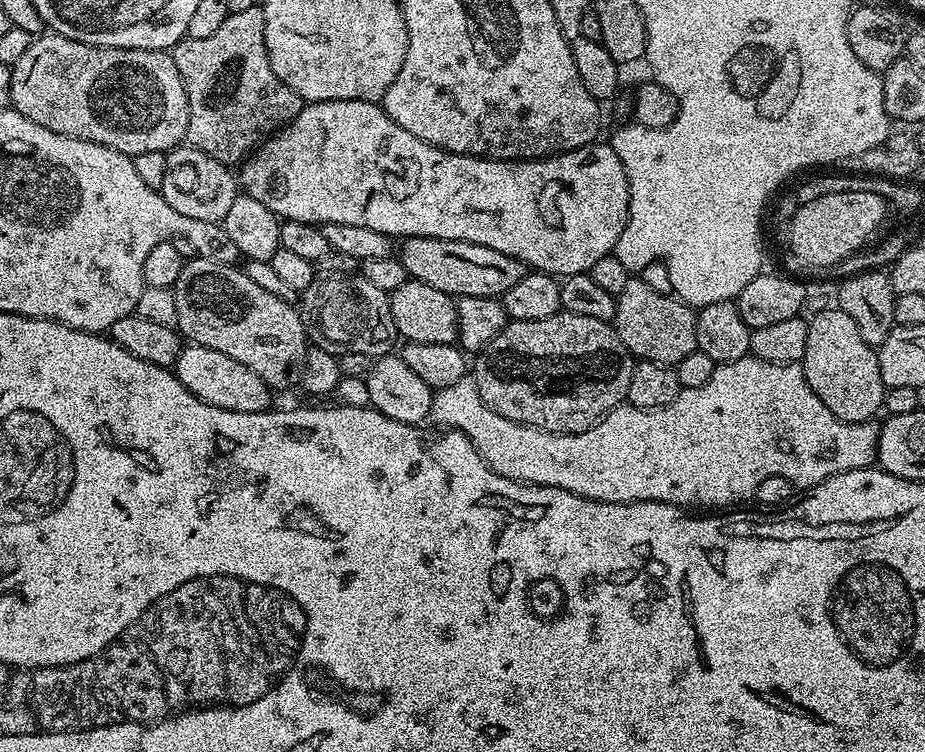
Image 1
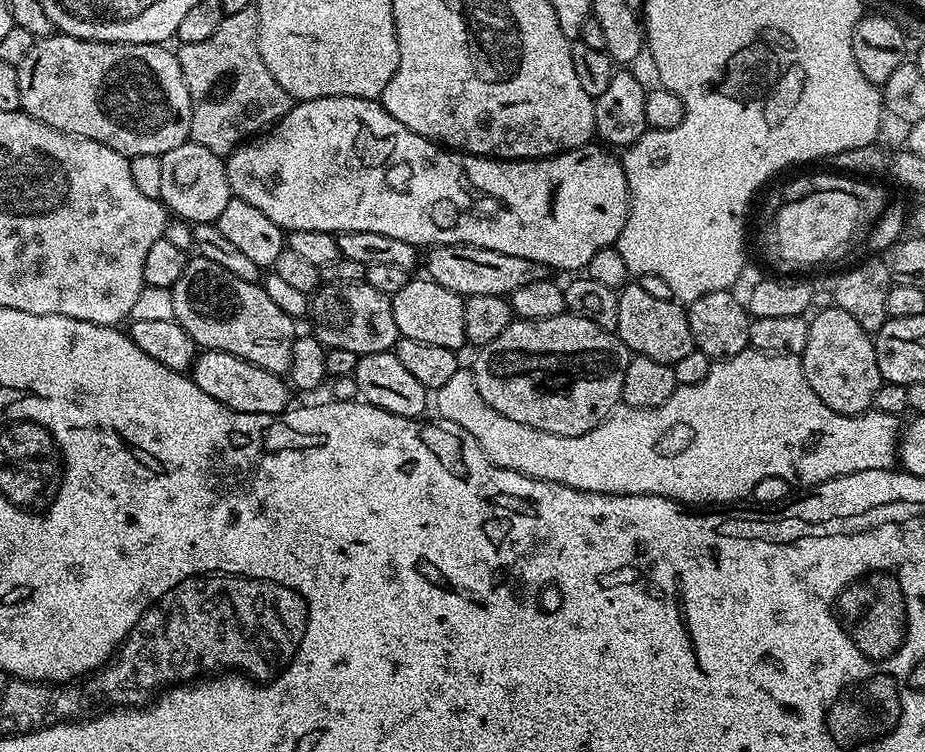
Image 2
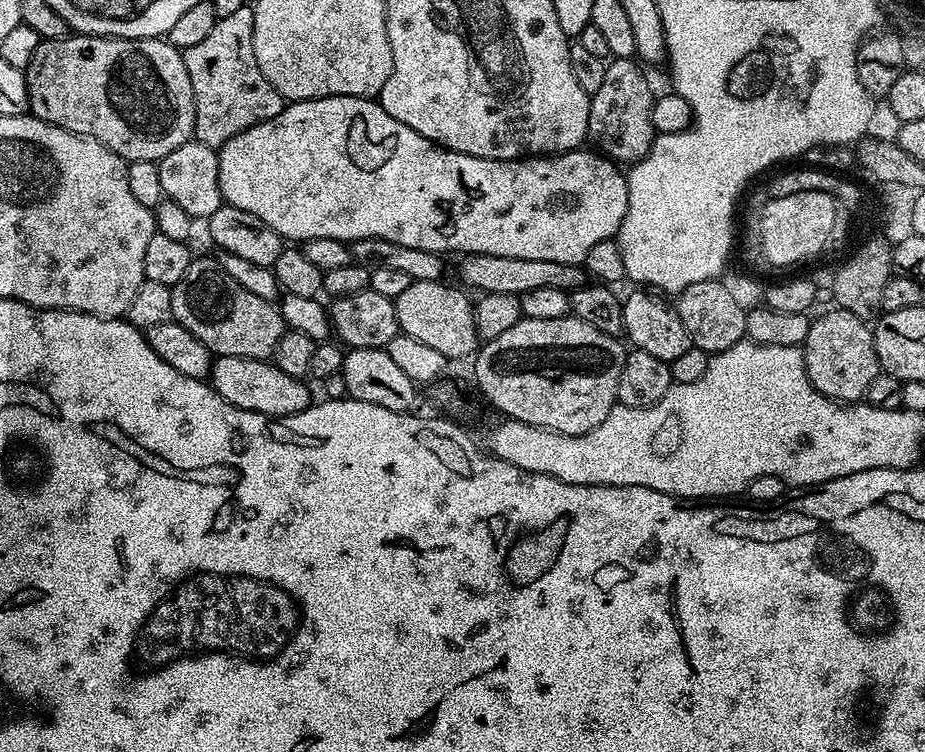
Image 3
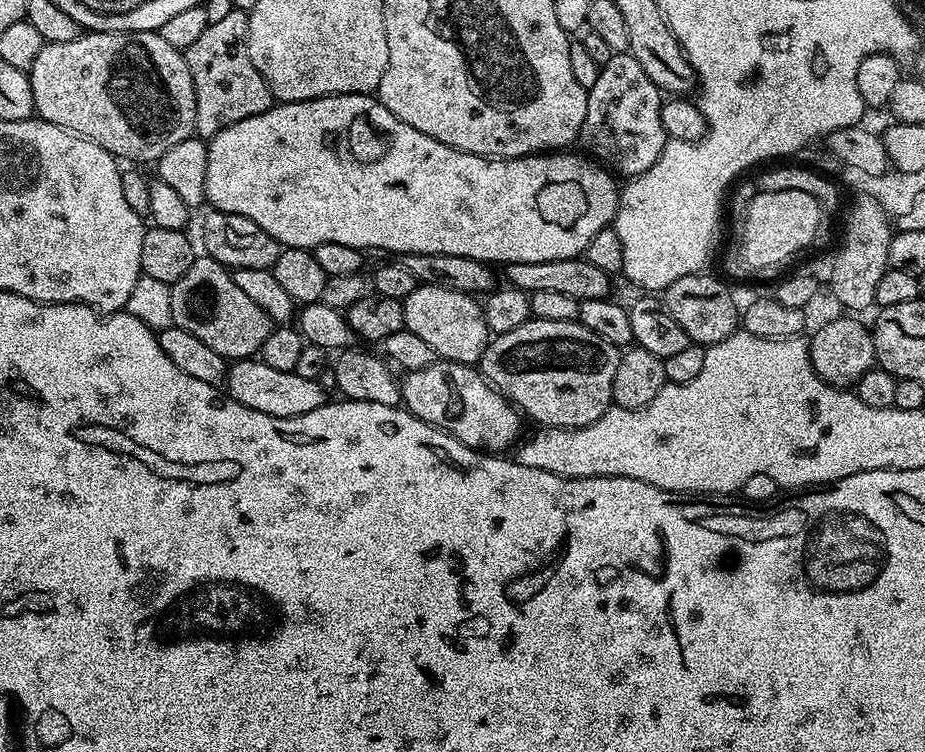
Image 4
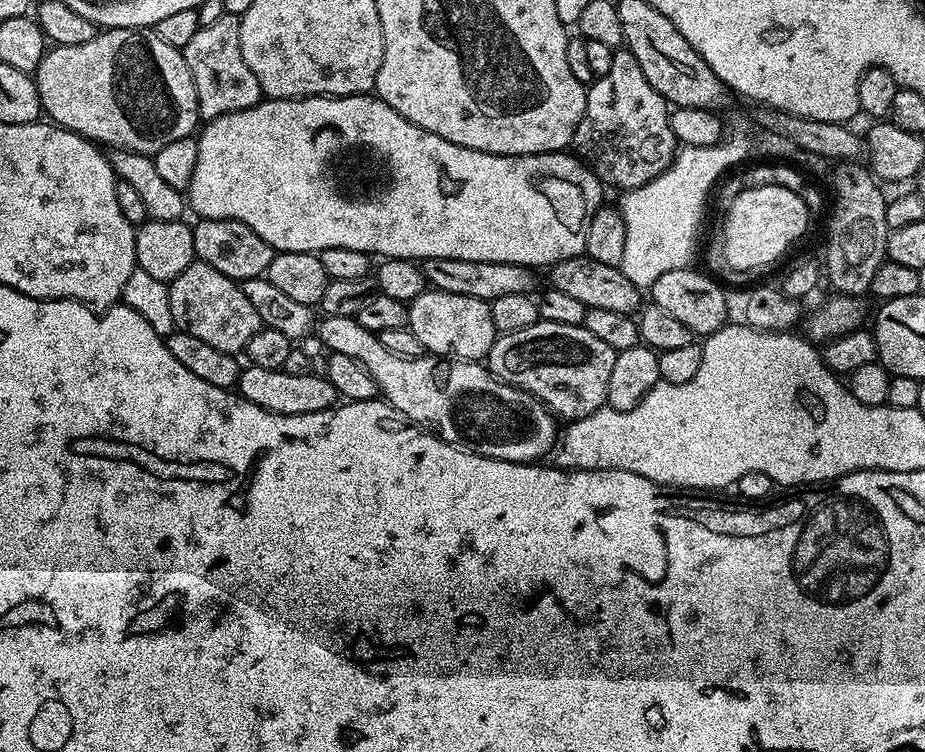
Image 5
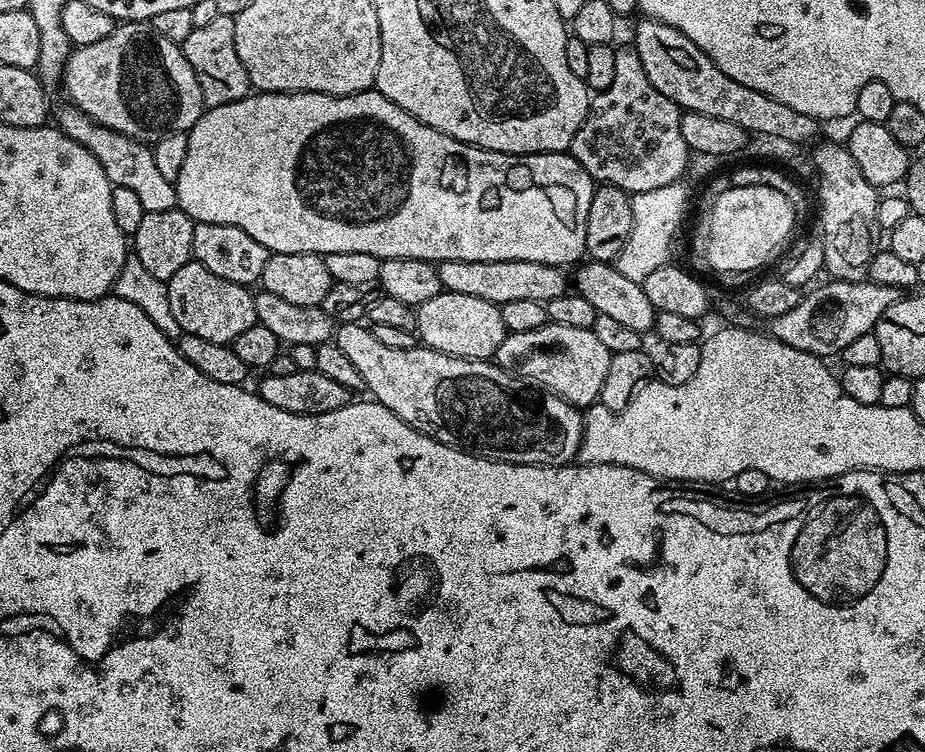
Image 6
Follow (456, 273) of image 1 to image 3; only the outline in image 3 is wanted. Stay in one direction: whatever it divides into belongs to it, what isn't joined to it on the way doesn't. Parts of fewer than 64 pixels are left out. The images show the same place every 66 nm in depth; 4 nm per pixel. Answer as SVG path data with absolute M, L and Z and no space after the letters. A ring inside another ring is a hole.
M477 252L461 255L459 260L461 280L459 283L469 289L477 288L477 293L480 294L493 292L520 297L526 294L526 290L539 290L541 286L551 286L553 290L571 293L572 289L581 288L586 283L586 273L579 264L546 262L542 258L502 258L498 254Z

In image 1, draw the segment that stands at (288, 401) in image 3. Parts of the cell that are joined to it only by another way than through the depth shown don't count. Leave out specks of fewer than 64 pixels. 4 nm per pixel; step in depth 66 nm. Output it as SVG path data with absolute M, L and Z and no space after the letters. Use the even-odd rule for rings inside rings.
M189 343L187 346L181 347L174 371L176 377L182 382L182 386L186 386L198 399L207 404L213 404L231 412L267 412L273 407L273 389L268 388L266 382L262 382L262 378L258 378L258 374L254 374L254 370L250 370L250 366L242 366L242 362L234 362L234 358L221 354L219 350L210 350L210 346Z

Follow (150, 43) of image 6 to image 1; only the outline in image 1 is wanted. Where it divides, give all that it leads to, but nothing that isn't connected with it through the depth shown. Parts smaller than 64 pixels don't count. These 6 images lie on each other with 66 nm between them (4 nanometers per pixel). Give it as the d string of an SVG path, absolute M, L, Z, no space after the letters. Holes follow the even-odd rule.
M40 34L33 39L30 50L26 50L26 54L22 54L22 58L18 58L18 62L11 65L11 70L11 107L15 108L18 114L30 118L30 122L38 122L38 126L46 126L46 130L54 130L54 134L66 134L67 136L82 138L102 146L110 146L114 150L118 150L130 157L146 154L147 152L167 153L169 150L177 147L187 137L188 95L186 94L186 86L178 74L178 66L174 66L172 57L167 51L155 52L154 50L134 50L133 48L99 48L98 46L90 46L77 40L71 40L65 36Z

